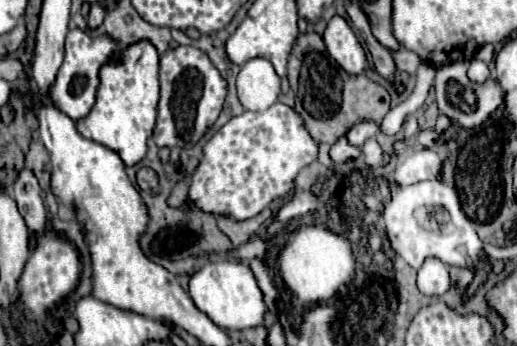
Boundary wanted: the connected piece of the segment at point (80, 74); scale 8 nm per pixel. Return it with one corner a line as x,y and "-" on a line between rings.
74,28
66,36
66,56
64,56
64,66
56,78
56,84
52,86
50,98
52,102
68,114
72,120
84,118
90,108
94,106
94,96
100,84
100,68
104,64
120,64
122,60
122,46
110,38
108,34
100,36
90,36
88,32

